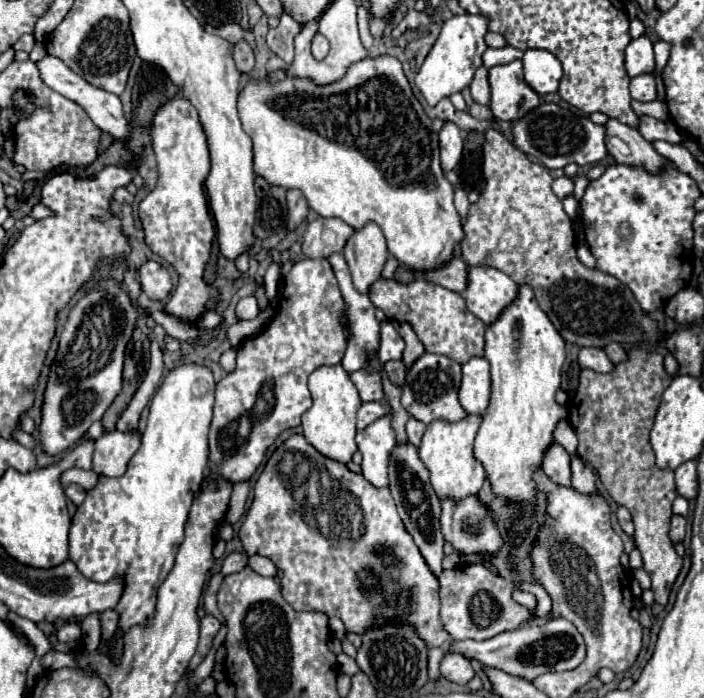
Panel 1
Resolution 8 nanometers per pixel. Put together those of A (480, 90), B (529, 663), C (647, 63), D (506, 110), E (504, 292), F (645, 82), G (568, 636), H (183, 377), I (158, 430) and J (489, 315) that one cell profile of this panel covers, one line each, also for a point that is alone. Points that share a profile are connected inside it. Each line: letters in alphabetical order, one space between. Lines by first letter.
A
B G
C
D
E J
F
H I

